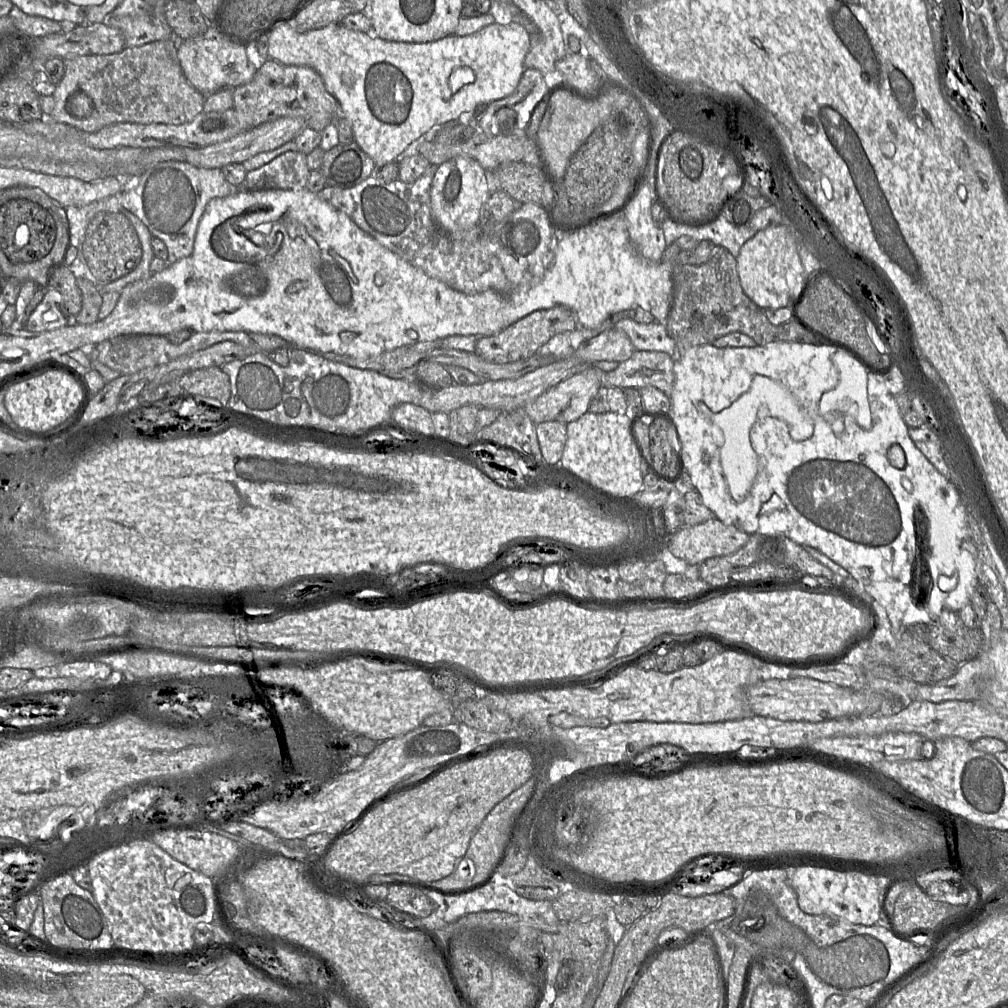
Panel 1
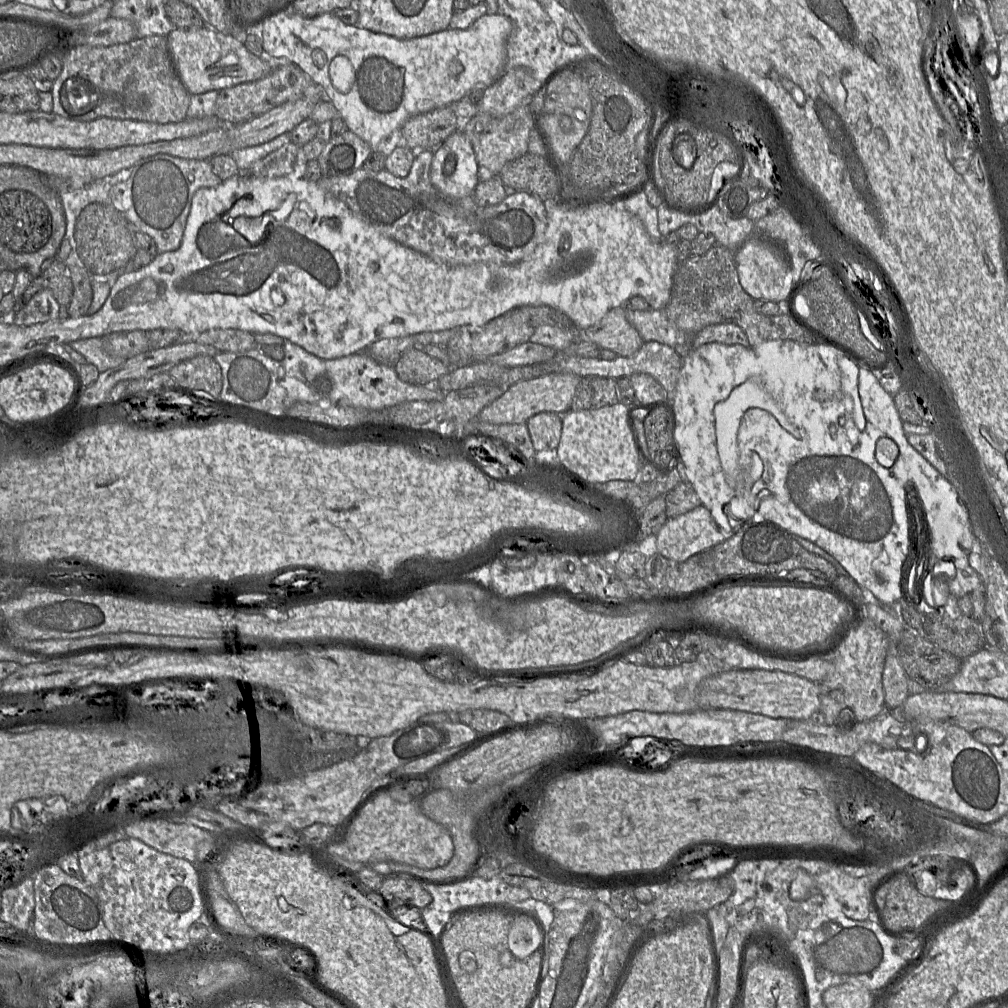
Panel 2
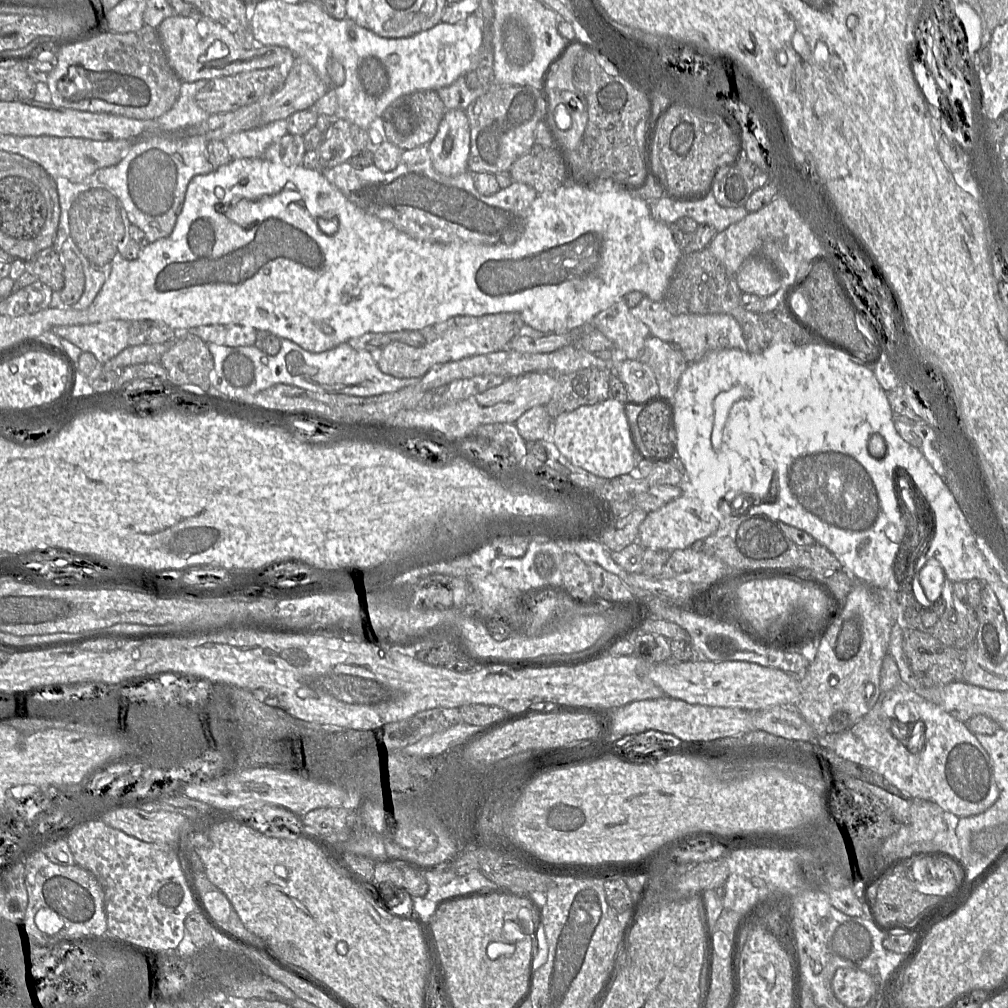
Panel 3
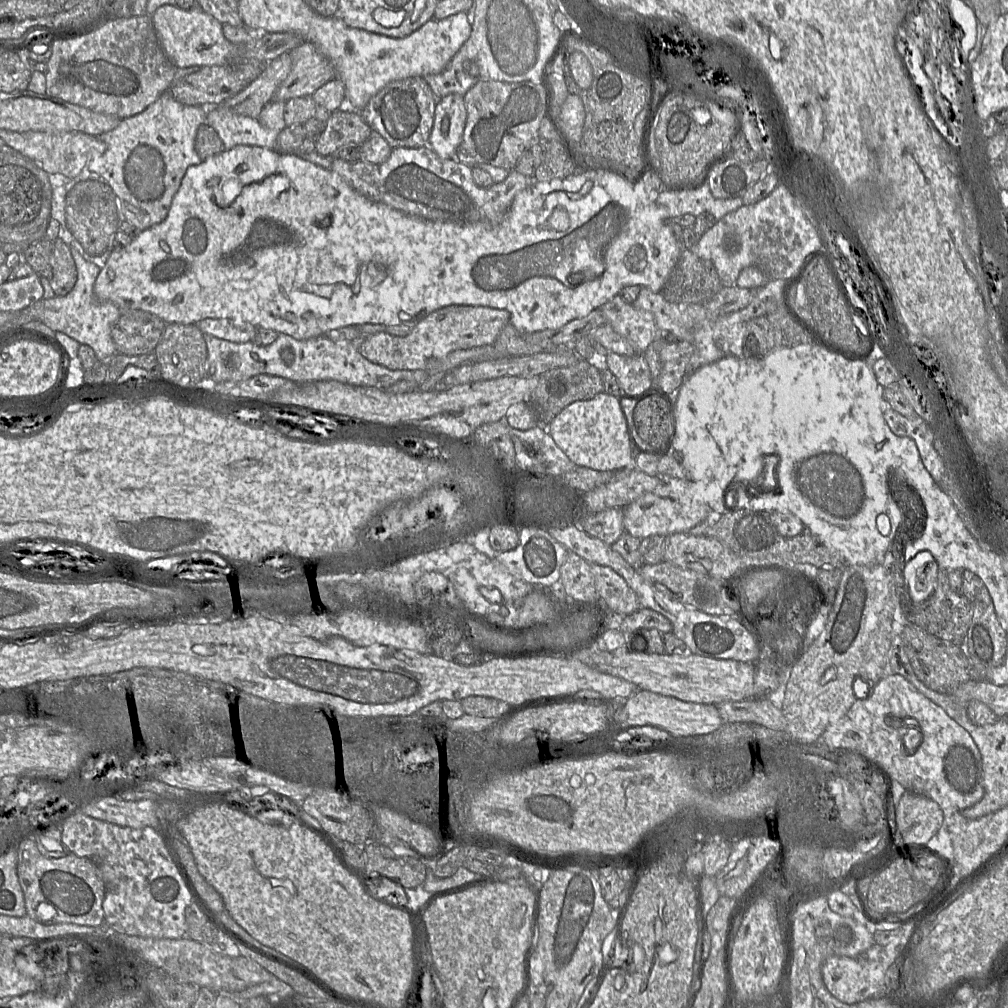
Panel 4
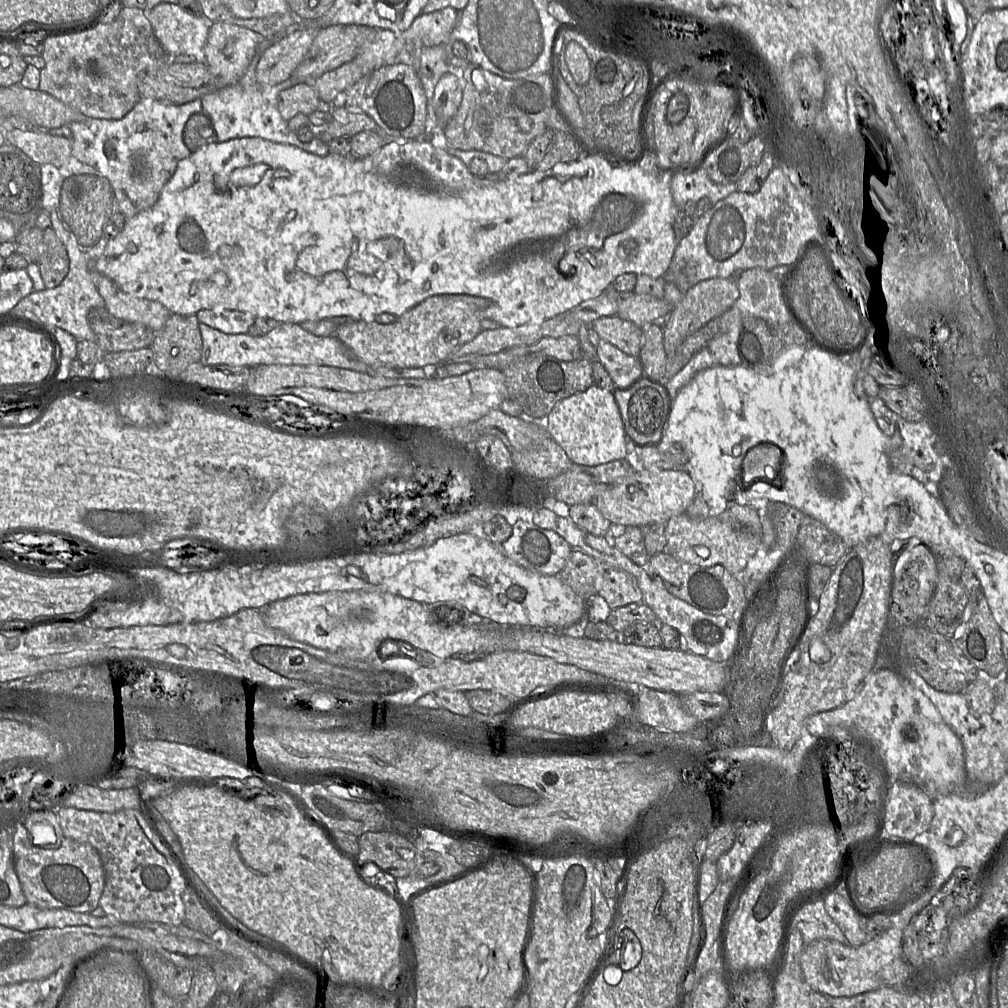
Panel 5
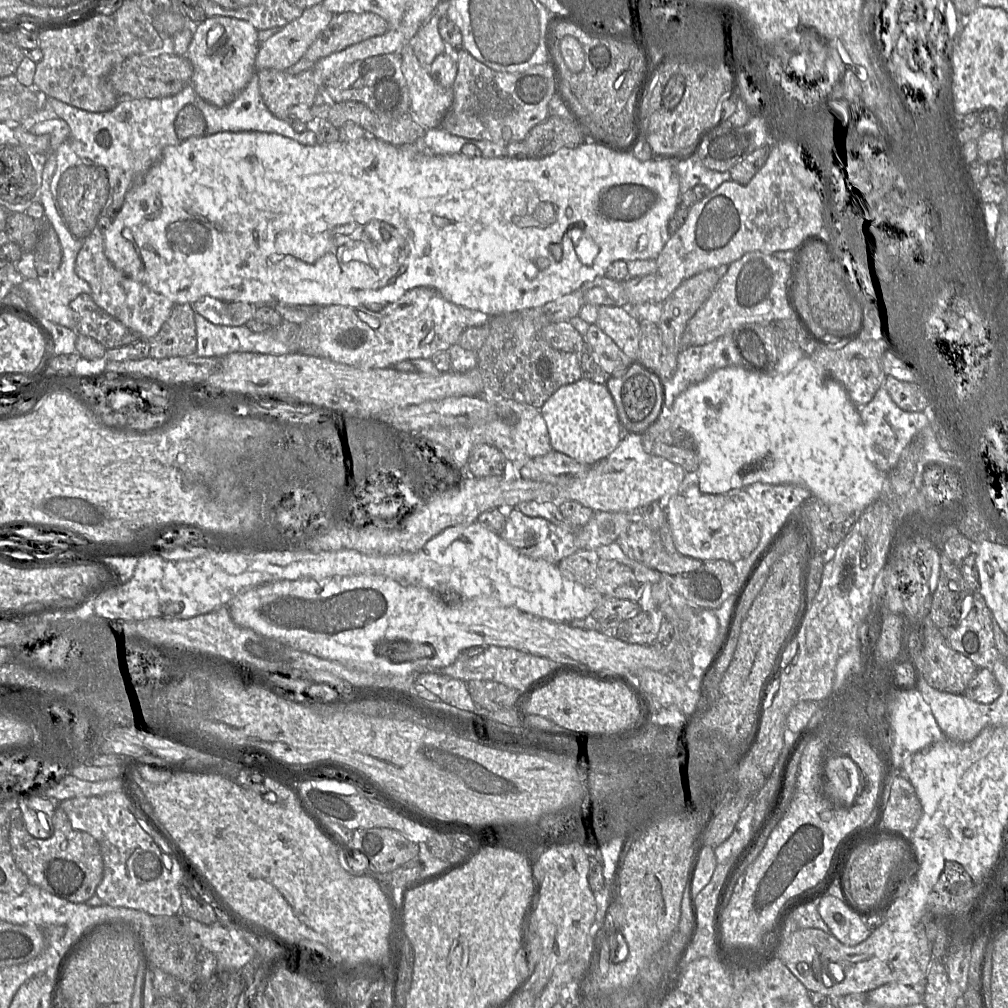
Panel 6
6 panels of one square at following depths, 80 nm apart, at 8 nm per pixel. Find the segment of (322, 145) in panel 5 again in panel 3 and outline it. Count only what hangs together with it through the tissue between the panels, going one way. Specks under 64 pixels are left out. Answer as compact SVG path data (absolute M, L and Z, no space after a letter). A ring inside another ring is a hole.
M282 119L231 134L223 142L232 159L253 159L262 157L269 146L287 133L287 119Z

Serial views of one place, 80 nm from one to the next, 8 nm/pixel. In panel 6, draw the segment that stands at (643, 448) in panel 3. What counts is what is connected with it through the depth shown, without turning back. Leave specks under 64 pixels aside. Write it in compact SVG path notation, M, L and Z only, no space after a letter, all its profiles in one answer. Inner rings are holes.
M634 361L621 376L610 376L606 387L609 390L622 427L628 433L643 434L659 417L664 403L664 387L657 374Z

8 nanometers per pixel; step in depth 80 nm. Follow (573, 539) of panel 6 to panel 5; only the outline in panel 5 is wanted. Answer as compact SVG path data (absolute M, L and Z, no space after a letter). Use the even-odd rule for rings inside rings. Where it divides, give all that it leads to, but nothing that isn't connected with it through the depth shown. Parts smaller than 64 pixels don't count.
M518 520L510 537L500 545L503 554L519 566L546 576L559 576L573 548L557 533L541 528L532 521Z

